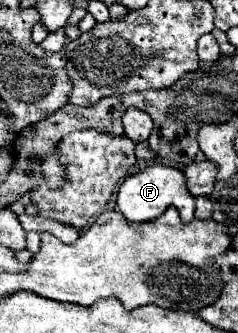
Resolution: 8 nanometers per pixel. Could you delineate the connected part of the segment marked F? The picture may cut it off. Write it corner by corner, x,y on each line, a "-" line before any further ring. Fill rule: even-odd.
154,164
154,166
140,170
138,174
128,176
118,190
116,204
118,204
118,210
132,222
150,222
150,220
158,218
168,206
178,208
182,222
192,222
196,218
194,216
194,212
196,212
194,196
186,188
184,172
178,168
164,166
164,164

